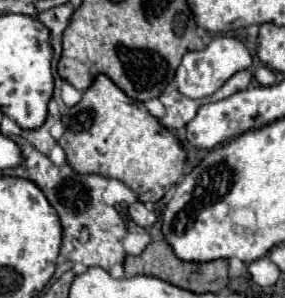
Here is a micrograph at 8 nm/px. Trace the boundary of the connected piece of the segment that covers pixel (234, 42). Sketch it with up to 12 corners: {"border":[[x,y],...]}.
{"border":[[234,37],[184,55],[176,87],[186,97],[216,93],[252,57]]}

